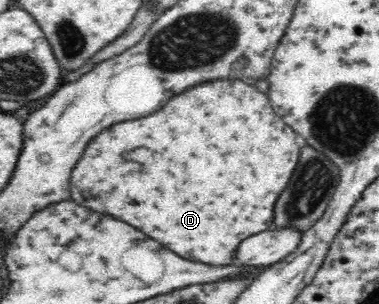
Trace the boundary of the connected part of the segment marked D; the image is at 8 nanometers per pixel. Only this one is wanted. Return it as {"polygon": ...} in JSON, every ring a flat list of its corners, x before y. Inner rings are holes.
{"polygon":[[268,80,258,81,255,87,243,81,197,85,149,117,103,129,87,144,71,171,69,198,145,231,183,259,218,269,235,265,237,245,273,225,275,201,287,187,301,147,305,147,305,141,275,115,271,101,263,95,268,94]]}

